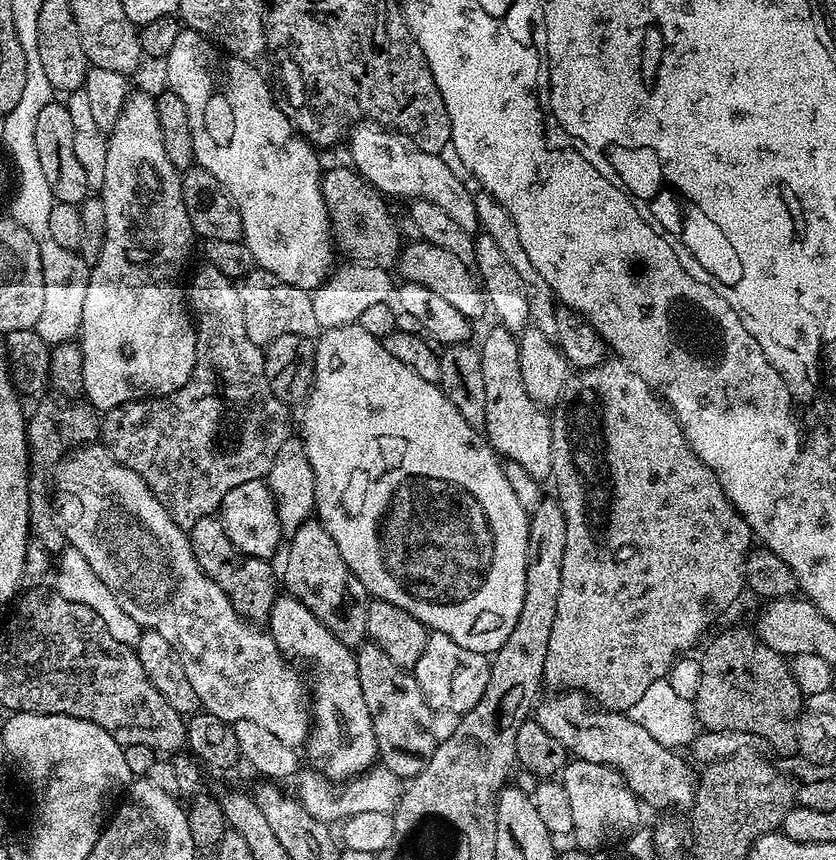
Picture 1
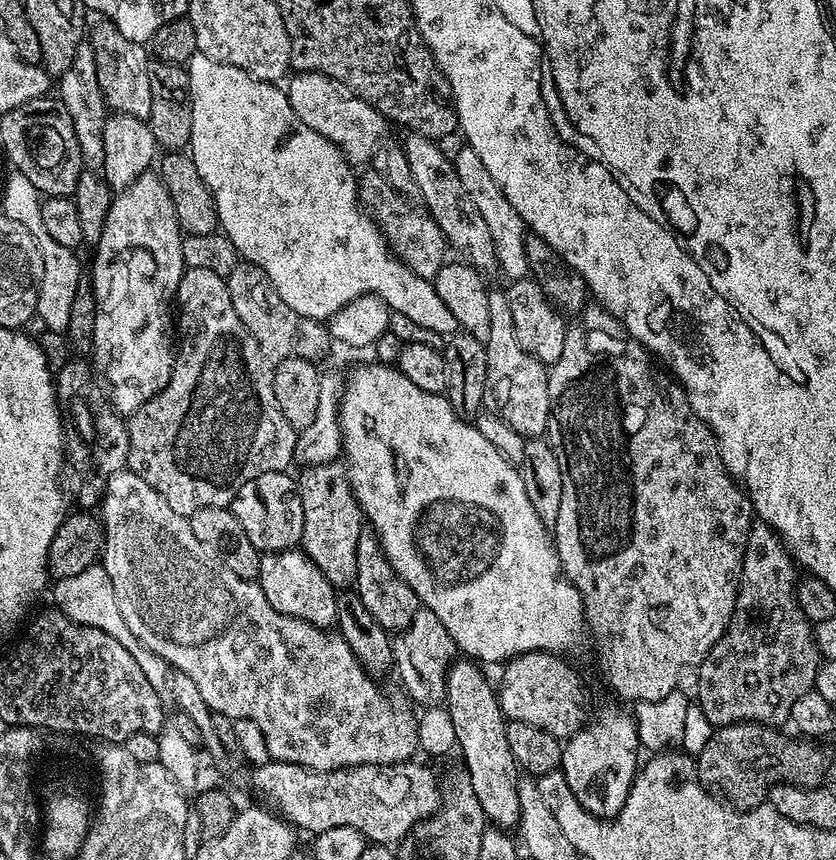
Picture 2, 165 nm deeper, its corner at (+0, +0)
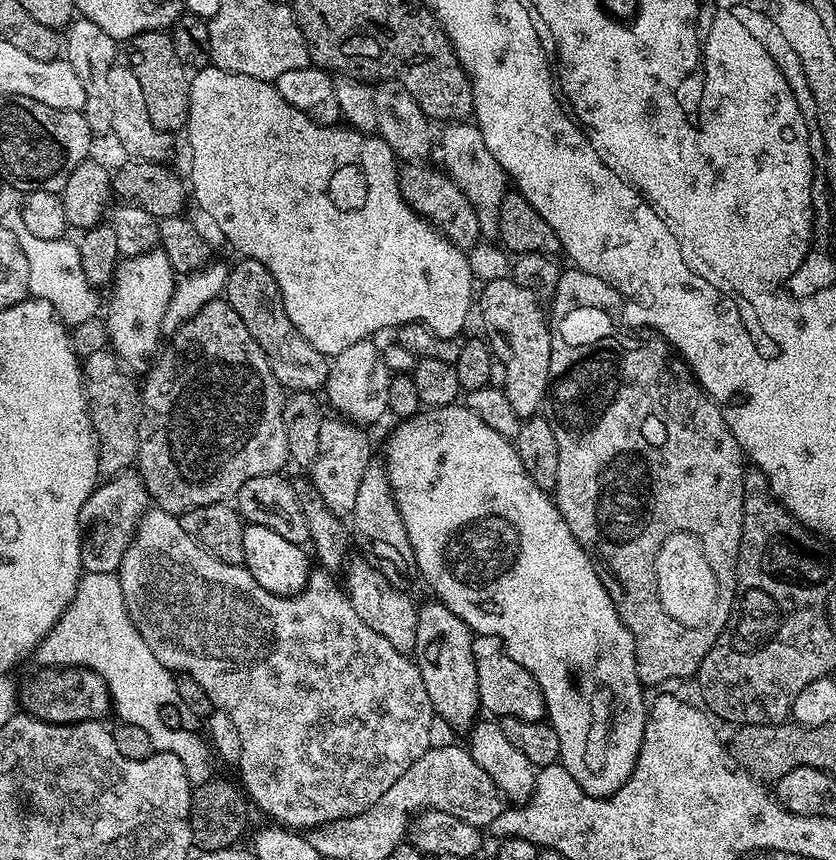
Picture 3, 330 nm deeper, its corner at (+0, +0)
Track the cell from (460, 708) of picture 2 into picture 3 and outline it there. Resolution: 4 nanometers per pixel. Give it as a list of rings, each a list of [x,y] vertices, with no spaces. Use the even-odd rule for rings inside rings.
[[[421,603],[416,613],[416,669],[422,674],[422,686],[426,686],[433,713],[446,718],[452,728],[468,730],[482,712],[478,698],[478,672],[474,666],[472,649],[474,633],[466,622],[462,622],[462,618],[458,618],[458,614],[454,614],[444,604],[431,603]]]

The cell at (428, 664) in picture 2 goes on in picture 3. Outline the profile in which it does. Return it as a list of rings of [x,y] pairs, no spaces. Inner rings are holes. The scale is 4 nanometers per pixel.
[[[363,558],[349,559],[346,564],[347,572],[348,600],[354,606],[358,618],[362,618],[362,622],[366,622],[370,630],[382,634],[382,638],[386,638],[386,642],[390,642],[394,650],[405,654],[411,653],[416,647],[416,631],[418,630],[417,601],[412,601],[407,591],[391,588],[386,578],[382,578],[382,574],[378,574],[378,570],[374,570],[374,566],[370,566]]]

